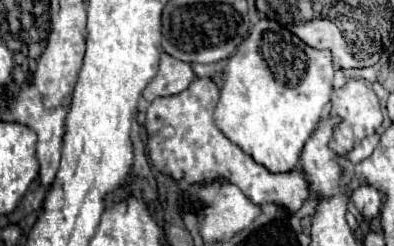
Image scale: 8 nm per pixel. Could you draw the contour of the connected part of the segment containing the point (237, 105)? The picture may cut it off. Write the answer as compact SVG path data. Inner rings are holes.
M262 17L222 71L214 123L232 143L268 171L292 171L298 167L300 151L330 101L332 77L334 67L328 51L304 45L278 21Z

